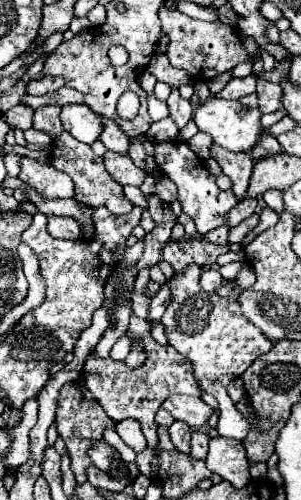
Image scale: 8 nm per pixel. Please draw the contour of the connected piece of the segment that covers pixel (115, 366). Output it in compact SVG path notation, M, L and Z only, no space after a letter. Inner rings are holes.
M131 317L131 325L129 325L129 337L135 337L139 343L145 345L147 349L147 361L143 367L131 369L127 365L123 365L123 361L113 361L111 357L107 359L97 359L93 353L87 357L85 367L83 367L83 377L87 383L87 389L97 397L99 405L105 409L105 413L119 421L119 419L127 419L133 417L141 423L143 427L143 435L147 439L147 449L143 453L137 455L135 463L139 467L139 471L149 477L153 483L157 483L159 479L159 455L157 455L157 423L155 423L155 413L161 409L163 401L175 393L179 395L203 395L203 389L199 387L199 381L193 375L193 365L191 361L183 359L179 351L175 351L171 345L159 345L151 333L149 333L149 325L147 321L139 319L139 317Z

